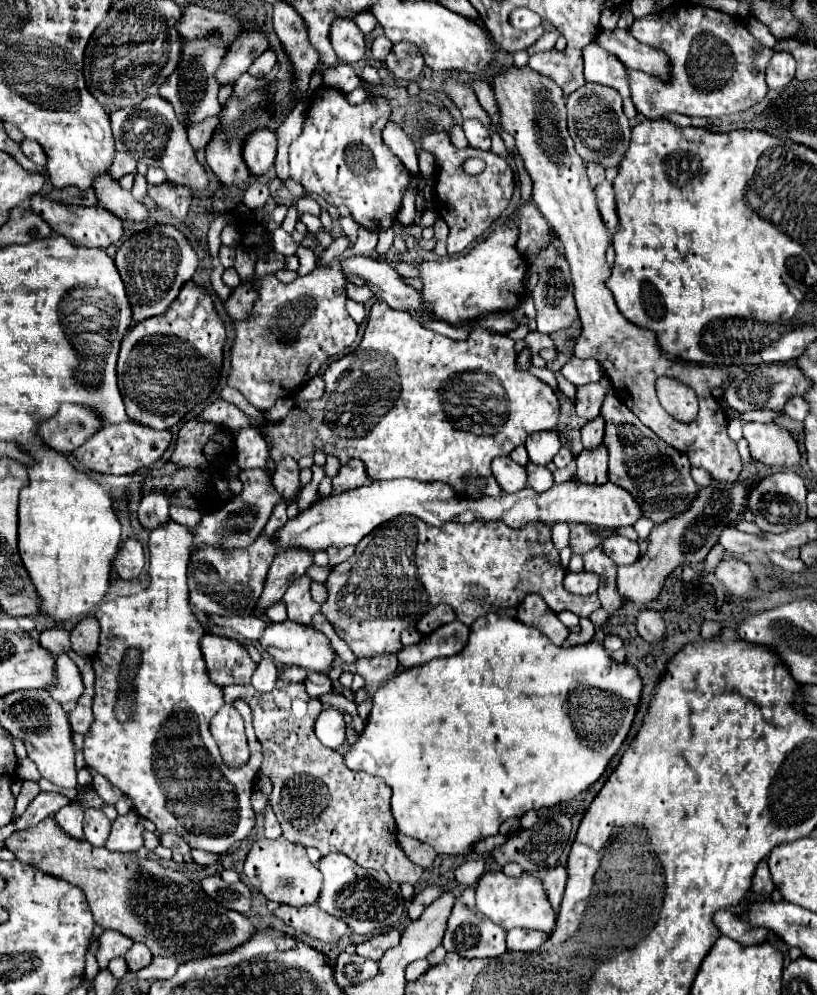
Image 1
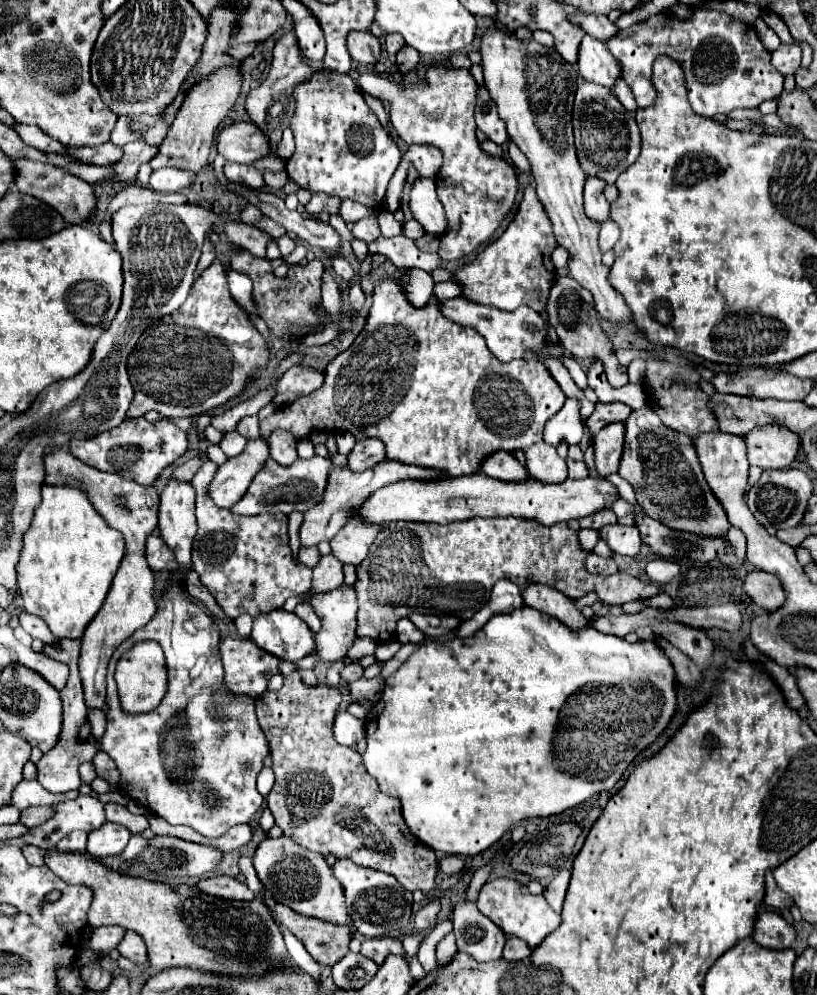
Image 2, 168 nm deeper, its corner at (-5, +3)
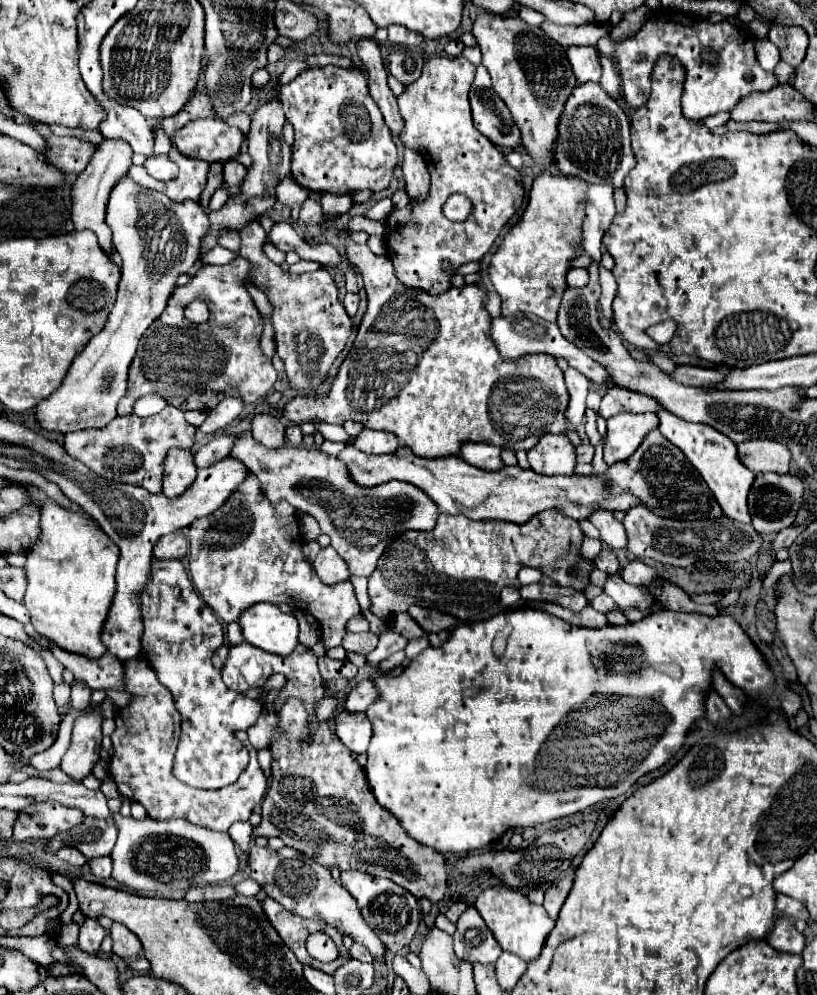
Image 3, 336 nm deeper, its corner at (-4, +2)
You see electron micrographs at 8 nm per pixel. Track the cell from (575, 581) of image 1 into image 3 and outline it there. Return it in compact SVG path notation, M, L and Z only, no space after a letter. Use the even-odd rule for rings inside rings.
M602 548L600 550L600 554L594 558L594 564L596 564L596 568L600 568L602 572L606 572L606 574L616 574L618 570L620 570L620 564L618 564L618 558L616 558L616 554L610 550L610 548Z

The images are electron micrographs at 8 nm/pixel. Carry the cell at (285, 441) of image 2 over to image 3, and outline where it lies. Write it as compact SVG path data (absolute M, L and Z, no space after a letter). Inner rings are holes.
M270 412L254 414L250 424L252 424L252 436L260 444L268 448L278 448L284 444L284 424Z

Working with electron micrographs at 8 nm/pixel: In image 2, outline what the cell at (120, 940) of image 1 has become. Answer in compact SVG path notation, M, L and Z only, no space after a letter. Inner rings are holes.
M97 927L91 933L91 939L87 941L87 947L93 949L99 955L107 955L109 951L117 949L117 945L123 941L125 929L123 927Z

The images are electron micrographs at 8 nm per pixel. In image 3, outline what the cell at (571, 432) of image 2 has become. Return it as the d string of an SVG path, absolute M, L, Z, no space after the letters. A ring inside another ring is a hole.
M572 366L566 368L564 378L566 378L568 392L570 392L570 408L566 410L566 416L570 416L570 428L568 428L568 432L570 432L570 430L578 430L584 420L586 394L590 388L590 380Z

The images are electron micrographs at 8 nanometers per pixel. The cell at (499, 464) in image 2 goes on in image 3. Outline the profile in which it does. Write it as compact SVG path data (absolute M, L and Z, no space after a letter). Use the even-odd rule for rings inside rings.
M462 444L460 446L460 456L476 466L476 468L486 468L486 470L496 470L502 468L502 458L500 458L500 448L492 444Z

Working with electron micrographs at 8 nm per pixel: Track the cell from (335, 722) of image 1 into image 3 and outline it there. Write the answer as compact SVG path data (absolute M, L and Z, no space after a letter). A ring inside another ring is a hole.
M338 712L334 718L334 734L340 738L344 746L350 748L352 754L366 754L372 738L372 724L368 716L362 712Z

